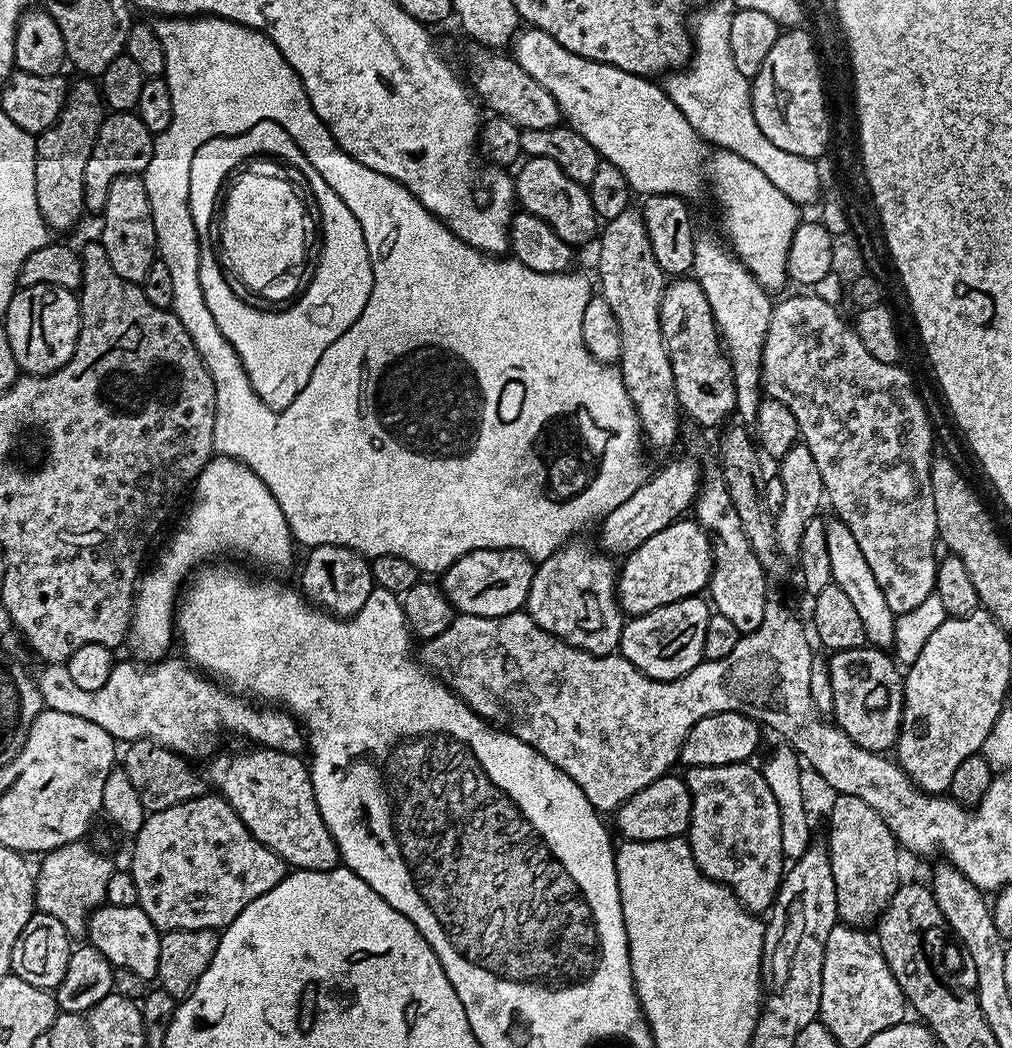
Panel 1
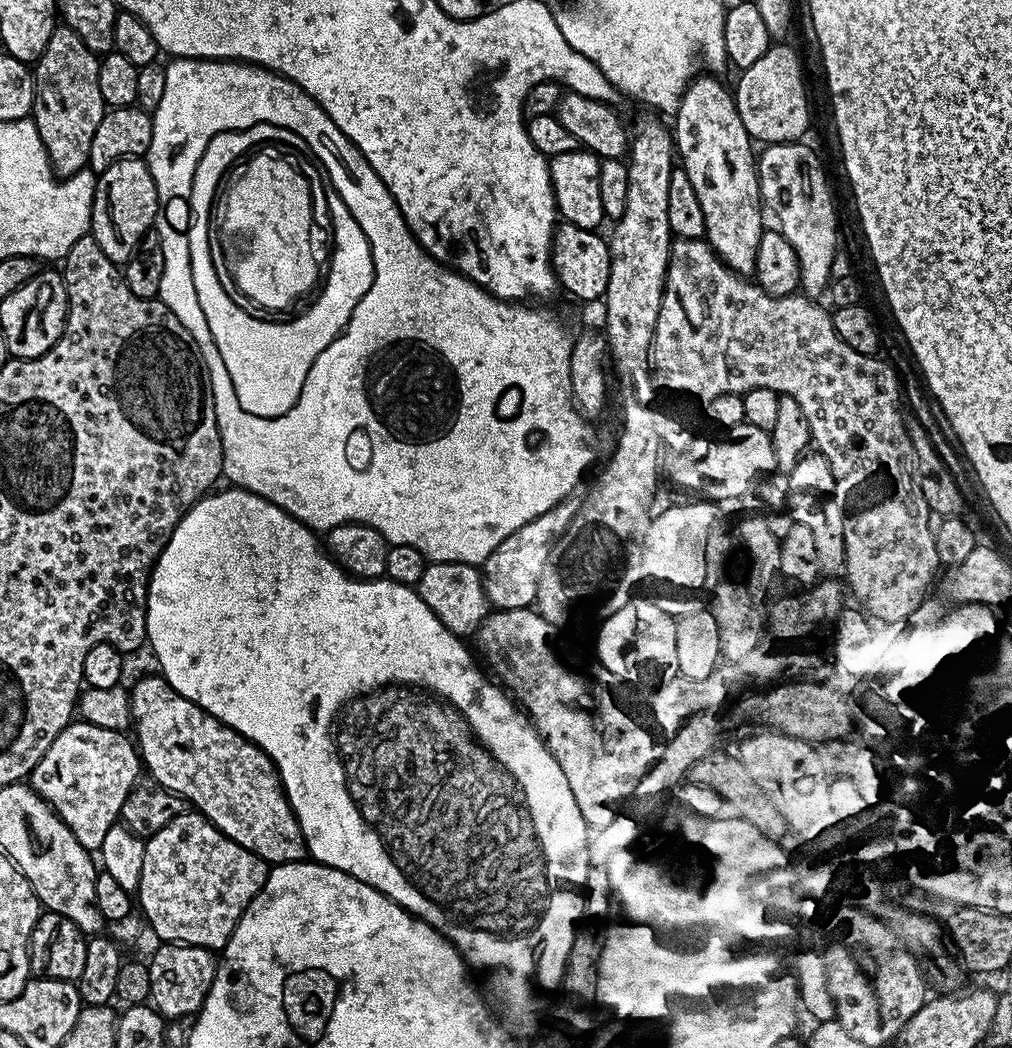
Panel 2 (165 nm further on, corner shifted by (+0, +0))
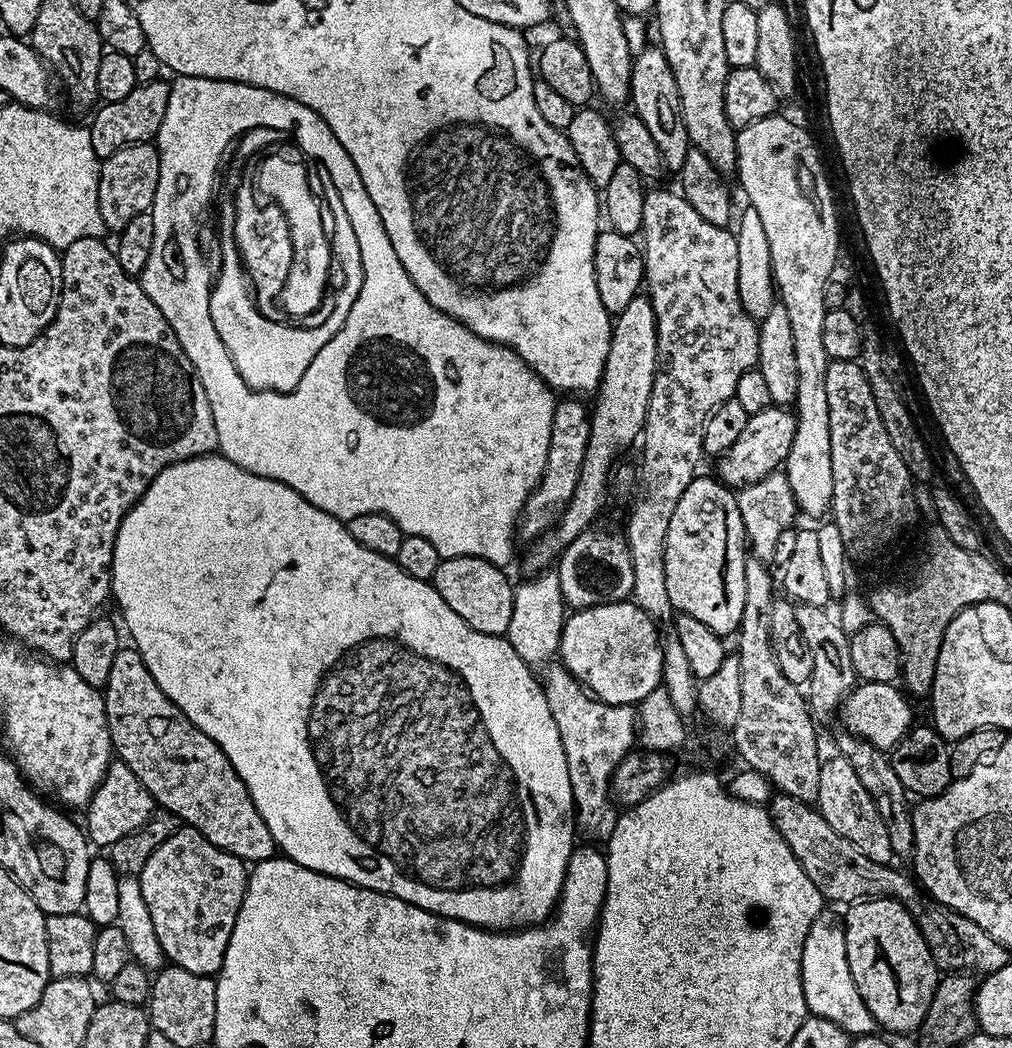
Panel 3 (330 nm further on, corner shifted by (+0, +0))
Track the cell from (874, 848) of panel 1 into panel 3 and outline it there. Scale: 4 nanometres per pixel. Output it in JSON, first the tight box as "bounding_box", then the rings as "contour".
{"bounding_box":[817,756,894,864],"contour":[[[841,756],[828,757],[821,763],[818,778],[817,811],[822,813],[830,826],[857,846],[860,853],[879,864],[889,864],[893,861],[894,853],[890,842],[889,830],[882,821],[881,814],[874,800],[866,791],[866,786],[858,779],[858,774],[850,766],[847,759]]]}

